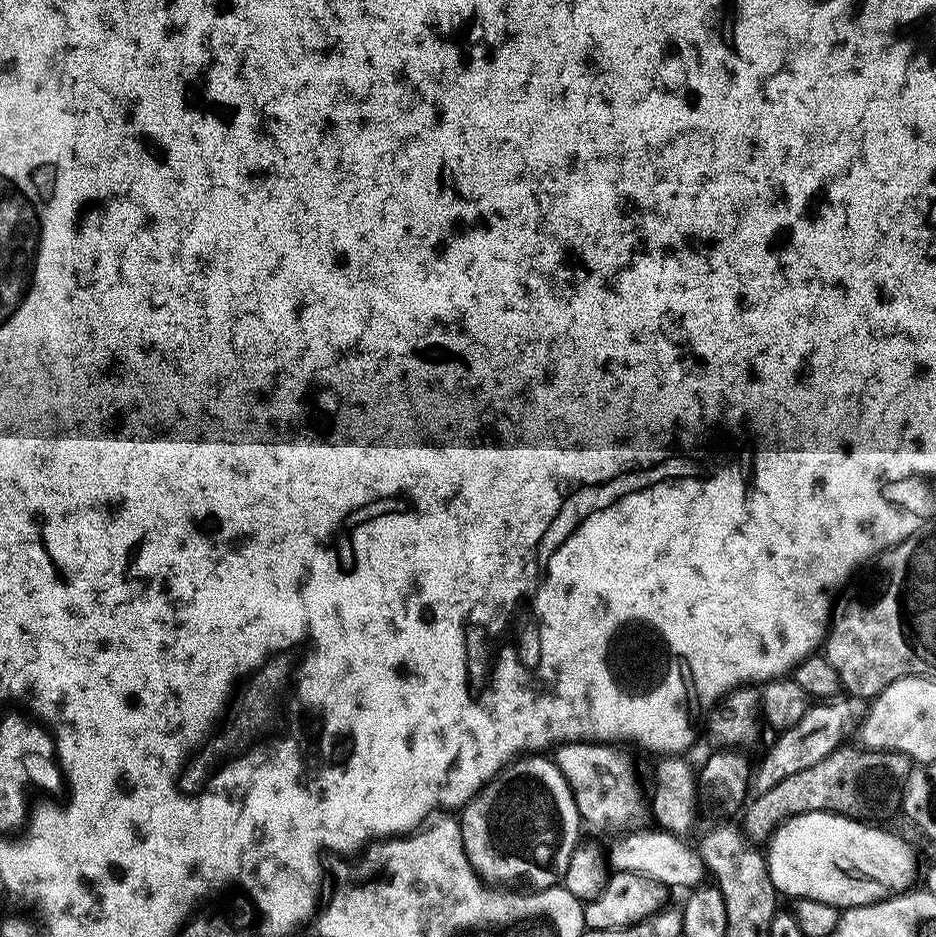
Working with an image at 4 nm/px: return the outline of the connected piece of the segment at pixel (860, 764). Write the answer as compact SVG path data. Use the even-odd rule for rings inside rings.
M839 746L814 766L785 776L772 788L761 791L757 800L743 809L743 835L752 842L771 841L772 833L784 821L807 812L835 812L865 822L888 822L884 820L899 813L904 803L904 783L914 767L909 756L905 752L846 747Z

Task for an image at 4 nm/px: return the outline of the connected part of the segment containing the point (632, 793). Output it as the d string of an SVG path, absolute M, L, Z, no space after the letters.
M577 742L575 744L563 744L554 752L554 759L560 768L560 775L566 778L566 782L572 791L572 797L576 799L576 805L580 811L581 821L597 824L600 828L628 828L624 830L640 830L645 827L644 819L649 818L650 808L644 804L644 796L636 785L636 776L632 772L623 772L620 768L607 768L596 761L597 745L592 742Z

